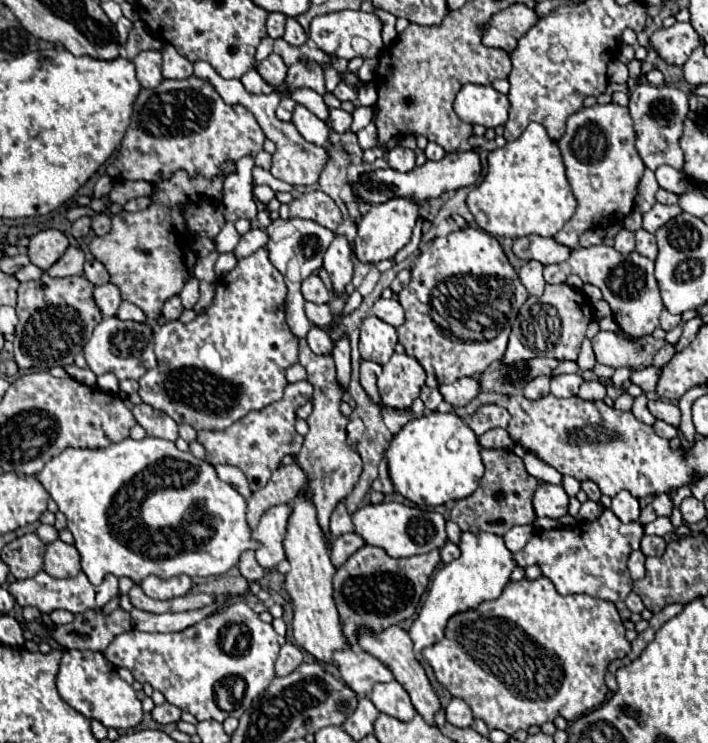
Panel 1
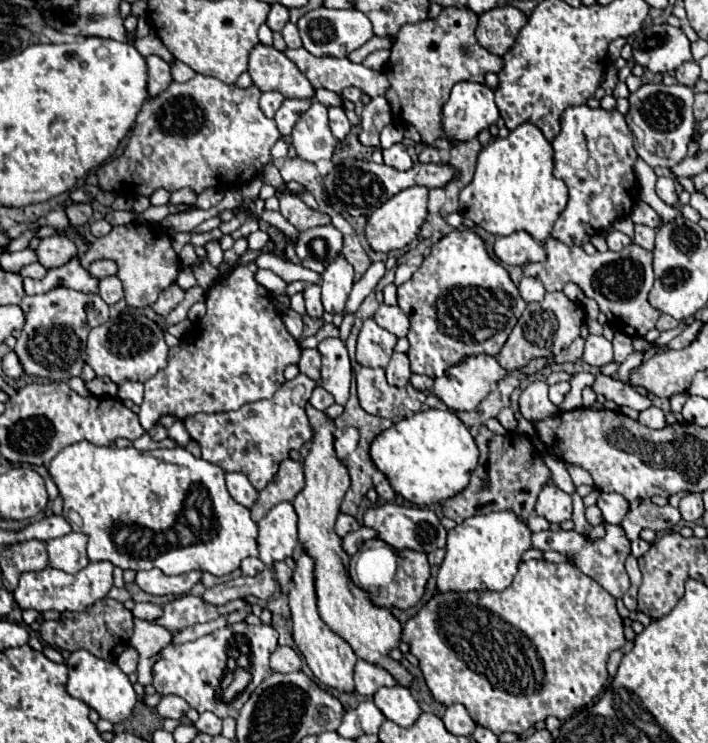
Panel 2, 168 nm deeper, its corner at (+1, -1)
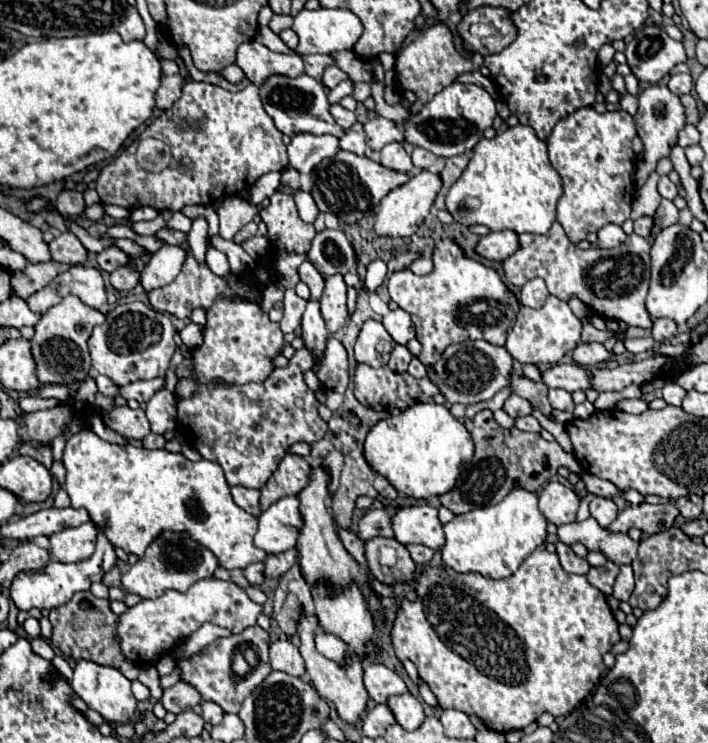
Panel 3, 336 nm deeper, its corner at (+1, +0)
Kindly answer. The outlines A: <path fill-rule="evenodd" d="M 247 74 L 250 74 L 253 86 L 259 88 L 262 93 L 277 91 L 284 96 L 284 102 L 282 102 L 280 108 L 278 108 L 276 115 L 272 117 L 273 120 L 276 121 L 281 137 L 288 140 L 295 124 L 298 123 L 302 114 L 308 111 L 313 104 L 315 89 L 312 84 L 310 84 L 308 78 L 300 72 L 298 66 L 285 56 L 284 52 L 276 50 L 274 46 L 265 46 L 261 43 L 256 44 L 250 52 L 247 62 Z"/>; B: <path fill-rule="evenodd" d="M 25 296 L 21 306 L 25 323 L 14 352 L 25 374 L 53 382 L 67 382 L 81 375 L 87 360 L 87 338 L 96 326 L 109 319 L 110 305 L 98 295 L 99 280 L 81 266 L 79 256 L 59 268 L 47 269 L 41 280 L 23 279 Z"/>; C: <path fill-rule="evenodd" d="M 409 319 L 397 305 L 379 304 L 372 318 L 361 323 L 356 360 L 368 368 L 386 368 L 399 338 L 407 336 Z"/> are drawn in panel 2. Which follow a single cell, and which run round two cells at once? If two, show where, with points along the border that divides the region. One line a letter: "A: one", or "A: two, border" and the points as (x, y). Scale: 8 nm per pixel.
A: two, border (313, 98), (287, 97), (285, 99)
B: two, border (96, 293), (86, 293), (61, 286), (43, 293), (25, 295)
C: two, border (373, 316), (373, 319), (381, 327), (384, 327), (398, 338)

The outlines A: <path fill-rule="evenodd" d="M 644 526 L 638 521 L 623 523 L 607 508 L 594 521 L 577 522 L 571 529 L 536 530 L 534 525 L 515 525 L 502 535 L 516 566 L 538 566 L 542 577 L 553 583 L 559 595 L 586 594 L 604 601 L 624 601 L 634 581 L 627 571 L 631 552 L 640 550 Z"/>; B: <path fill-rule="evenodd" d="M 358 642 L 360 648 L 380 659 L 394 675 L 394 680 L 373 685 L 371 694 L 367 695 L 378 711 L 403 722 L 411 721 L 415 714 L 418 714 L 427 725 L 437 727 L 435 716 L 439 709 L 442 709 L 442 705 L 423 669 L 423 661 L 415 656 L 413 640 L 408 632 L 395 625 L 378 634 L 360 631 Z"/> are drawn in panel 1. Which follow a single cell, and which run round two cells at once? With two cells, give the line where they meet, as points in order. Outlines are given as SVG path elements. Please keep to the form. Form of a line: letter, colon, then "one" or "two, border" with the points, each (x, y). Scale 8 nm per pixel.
A: two, border (536, 530), (520, 549), (512, 553)
B: two, border (394, 680), (407, 693), (417, 713)

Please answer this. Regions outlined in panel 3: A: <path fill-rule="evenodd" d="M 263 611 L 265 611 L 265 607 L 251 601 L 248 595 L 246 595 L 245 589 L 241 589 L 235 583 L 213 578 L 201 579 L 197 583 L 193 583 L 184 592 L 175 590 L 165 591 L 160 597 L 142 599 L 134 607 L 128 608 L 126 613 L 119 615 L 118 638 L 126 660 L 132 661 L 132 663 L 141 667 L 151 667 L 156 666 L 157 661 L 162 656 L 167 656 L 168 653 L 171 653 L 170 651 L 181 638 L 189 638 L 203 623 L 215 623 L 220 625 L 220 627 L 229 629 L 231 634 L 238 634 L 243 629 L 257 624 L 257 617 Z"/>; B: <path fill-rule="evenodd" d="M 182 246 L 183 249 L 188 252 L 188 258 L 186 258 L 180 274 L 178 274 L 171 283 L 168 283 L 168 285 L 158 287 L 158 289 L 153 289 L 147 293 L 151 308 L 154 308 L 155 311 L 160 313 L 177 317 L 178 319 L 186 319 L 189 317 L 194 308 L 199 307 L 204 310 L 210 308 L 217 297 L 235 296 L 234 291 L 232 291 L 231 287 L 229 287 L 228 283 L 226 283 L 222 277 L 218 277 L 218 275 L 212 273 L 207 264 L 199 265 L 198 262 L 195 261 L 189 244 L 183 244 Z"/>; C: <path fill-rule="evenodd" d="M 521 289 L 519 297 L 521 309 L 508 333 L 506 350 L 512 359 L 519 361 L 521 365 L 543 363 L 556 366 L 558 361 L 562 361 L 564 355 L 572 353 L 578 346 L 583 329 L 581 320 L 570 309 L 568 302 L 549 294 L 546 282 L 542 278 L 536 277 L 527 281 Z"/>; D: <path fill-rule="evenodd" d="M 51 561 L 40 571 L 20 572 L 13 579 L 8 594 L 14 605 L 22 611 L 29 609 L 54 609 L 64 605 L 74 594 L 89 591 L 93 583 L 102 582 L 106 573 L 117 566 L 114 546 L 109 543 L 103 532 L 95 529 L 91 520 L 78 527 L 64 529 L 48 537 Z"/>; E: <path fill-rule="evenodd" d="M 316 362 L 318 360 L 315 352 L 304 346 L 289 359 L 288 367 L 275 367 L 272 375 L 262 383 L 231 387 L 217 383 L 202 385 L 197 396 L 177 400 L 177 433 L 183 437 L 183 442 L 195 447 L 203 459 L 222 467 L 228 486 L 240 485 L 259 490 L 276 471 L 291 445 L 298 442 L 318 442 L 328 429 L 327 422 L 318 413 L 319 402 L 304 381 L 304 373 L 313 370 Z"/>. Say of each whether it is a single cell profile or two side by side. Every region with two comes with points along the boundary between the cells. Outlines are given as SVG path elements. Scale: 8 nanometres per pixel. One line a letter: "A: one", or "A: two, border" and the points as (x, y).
A: one
B: one
C: two, border (548, 293), (543, 303), (537, 308), (526, 305), (521, 306)
D: two, border (99, 532), (96, 535), (93, 552), (84, 560), (77, 562), (51, 560)
E: one

